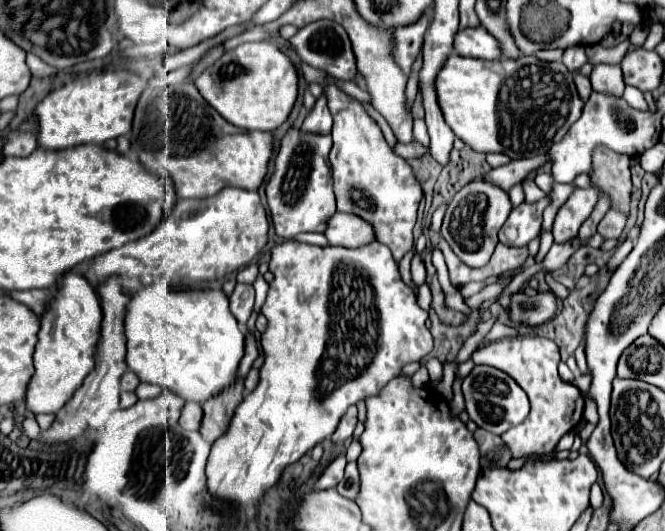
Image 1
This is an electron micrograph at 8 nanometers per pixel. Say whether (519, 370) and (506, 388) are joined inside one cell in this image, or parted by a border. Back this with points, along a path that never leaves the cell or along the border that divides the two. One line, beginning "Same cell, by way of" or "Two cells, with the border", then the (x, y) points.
Two cells, with the border (476, 365), (489, 365), (504, 371), (504, 373), (507, 373), (518, 383), (528, 396), (530, 412), (525, 421), (508, 429), (500, 436)

